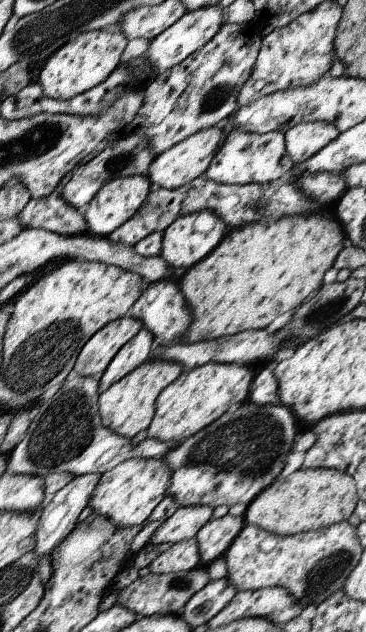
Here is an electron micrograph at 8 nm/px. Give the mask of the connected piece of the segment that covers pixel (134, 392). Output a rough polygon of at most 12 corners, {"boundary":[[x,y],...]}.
{"boundary":[[140,364],[99,394],[102,426],[130,440],[147,430],[182,365]]}

